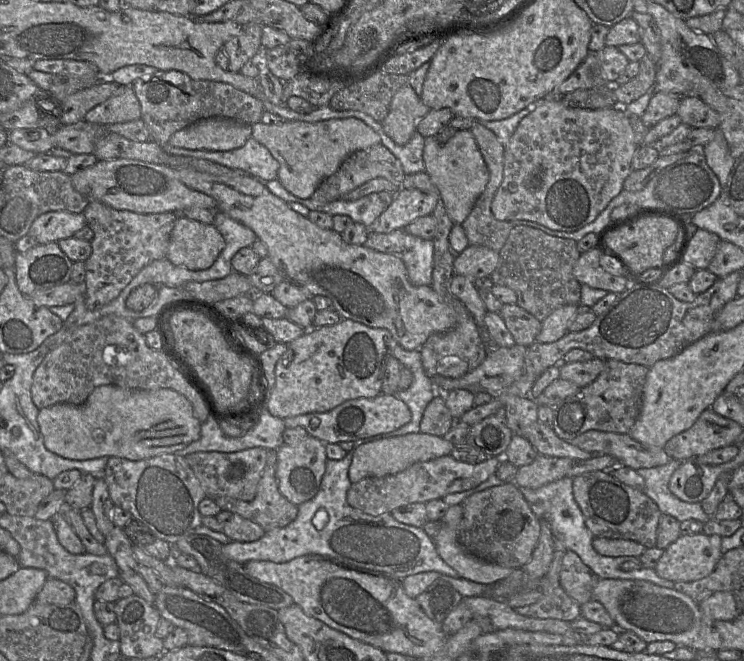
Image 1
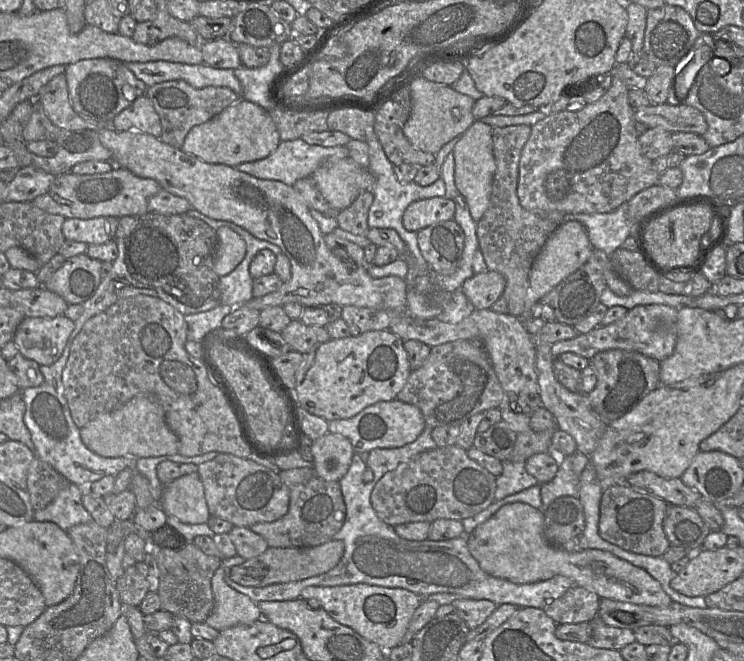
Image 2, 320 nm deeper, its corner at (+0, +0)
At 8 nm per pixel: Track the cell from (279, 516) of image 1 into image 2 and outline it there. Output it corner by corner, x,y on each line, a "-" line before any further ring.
313,468
280,470
278,475
289,490
287,513
273,522
253,524
249,527
250,530
262,536
268,547
311,547
333,540
343,526
346,516
339,482
320,478

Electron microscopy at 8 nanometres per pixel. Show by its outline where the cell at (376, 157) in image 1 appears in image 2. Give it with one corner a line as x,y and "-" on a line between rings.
372,191
359,194
348,207
338,213
338,227
355,235
366,236
370,229
367,222
368,211
373,199

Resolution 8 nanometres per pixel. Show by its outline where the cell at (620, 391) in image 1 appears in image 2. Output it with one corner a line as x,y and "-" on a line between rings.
611,349
597,353
590,366
596,370
597,383
587,394
594,412
609,424
633,409
647,394
660,385
661,362
636,351

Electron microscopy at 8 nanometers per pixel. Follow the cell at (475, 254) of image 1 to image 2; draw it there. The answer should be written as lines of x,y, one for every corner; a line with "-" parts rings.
488,270
466,279
461,290
475,309
491,309
502,296
505,285
506,280
501,273

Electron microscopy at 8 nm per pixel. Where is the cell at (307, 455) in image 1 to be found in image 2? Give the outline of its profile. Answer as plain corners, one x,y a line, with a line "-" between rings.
327,432
310,444
315,473
326,481
339,481
351,464
354,450
348,438

